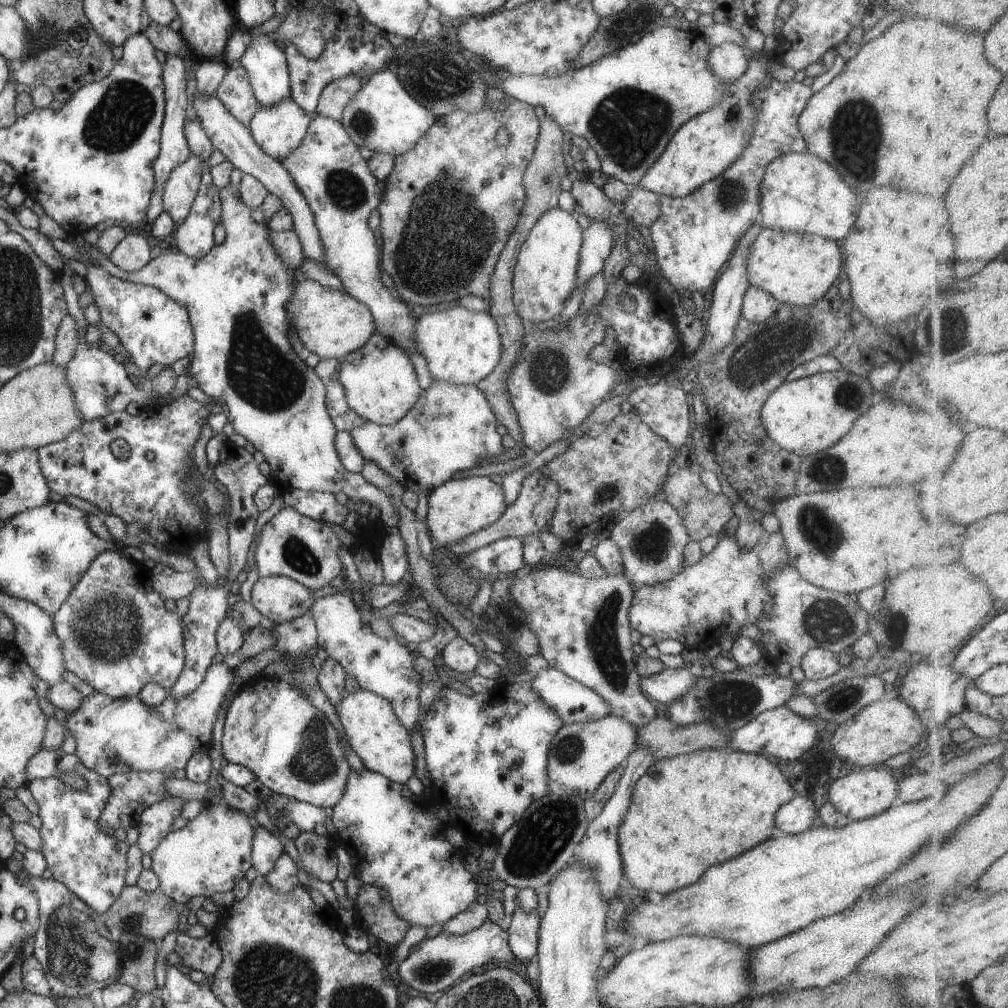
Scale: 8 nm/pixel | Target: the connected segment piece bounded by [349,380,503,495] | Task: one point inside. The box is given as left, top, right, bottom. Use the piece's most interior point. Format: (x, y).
(450, 428)

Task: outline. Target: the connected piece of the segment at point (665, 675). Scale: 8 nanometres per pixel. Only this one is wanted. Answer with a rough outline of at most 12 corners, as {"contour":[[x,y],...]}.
{"contour":[[664,668],[640,678],[647,698],[673,702],[692,690],[689,670]]}

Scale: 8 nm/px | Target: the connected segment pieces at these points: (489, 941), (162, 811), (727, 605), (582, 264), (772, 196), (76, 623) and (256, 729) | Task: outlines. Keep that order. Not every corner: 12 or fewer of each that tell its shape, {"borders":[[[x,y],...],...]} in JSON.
{"borders":[[[485,918],[463,936],[421,940],[399,962],[402,986],[447,990],[489,960],[517,964],[506,928]],[[181,798],[163,800],[143,810],[136,841],[151,853],[172,831]],[[731,530],[669,582],[632,595],[653,645],[702,653],[771,612],[783,538]],[[605,222],[582,230],[573,290],[600,273],[613,247]],[[806,151],[765,166],[756,223],[839,243],[857,194]],[[91,560],[51,615],[63,666],[111,699],[168,690],[182,618],[141,562]],[[276,677],[227,707],[224,761],[321,809],[351,770],[337,732]]]}

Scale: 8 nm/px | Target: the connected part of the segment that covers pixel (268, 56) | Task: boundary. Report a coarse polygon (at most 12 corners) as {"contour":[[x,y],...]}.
{"contour":[[256,36],[239,66],[259,106],[290,97],[285,54]]}

